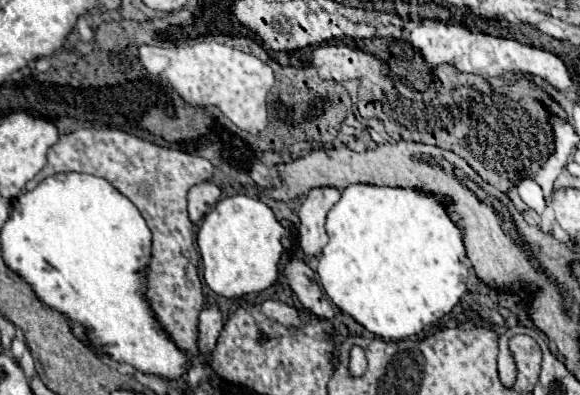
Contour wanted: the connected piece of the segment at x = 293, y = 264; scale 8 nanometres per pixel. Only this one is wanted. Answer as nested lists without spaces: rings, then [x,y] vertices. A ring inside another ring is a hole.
[[[291,258],[283,266],[283,276],[291,290],[297,294],[303,308],[311,310],[319,318],[333,318],[337,314],[337,308],[323,298],[323,292],[315,280],[315,272],[303,260]]]

